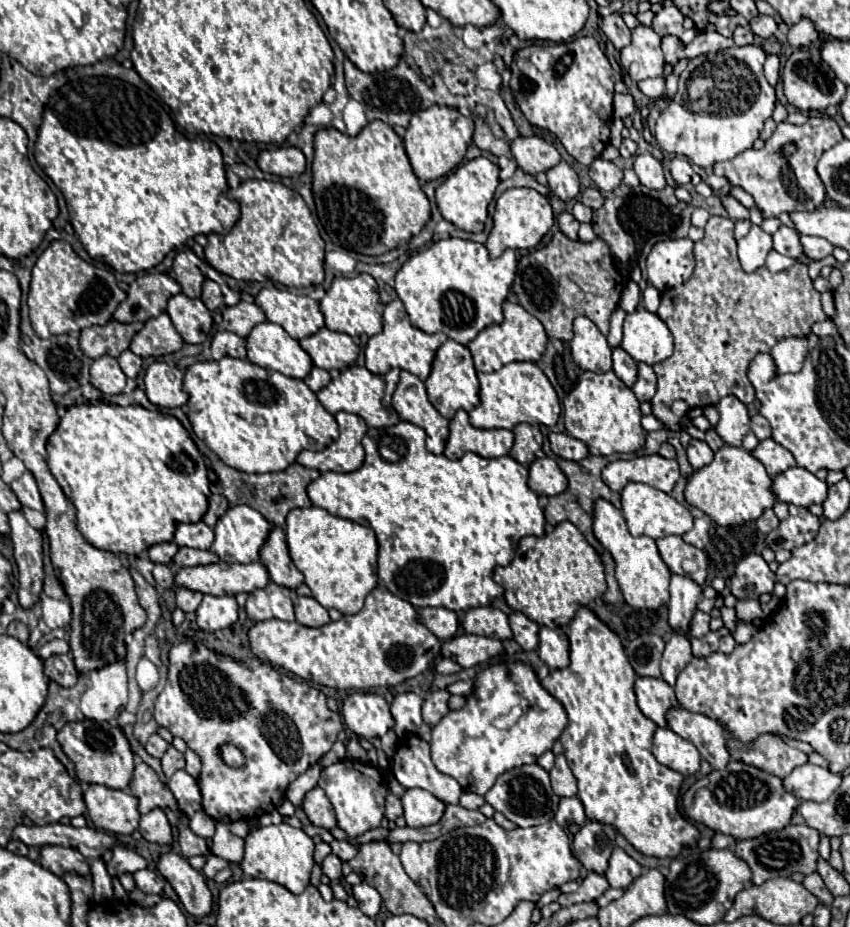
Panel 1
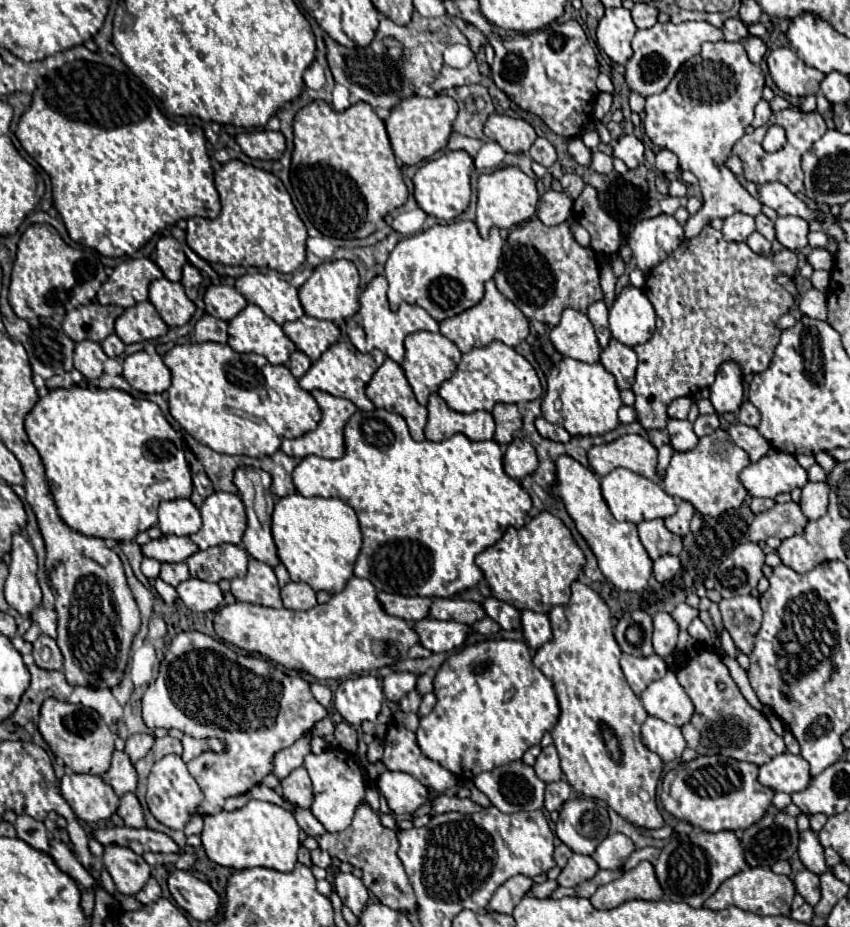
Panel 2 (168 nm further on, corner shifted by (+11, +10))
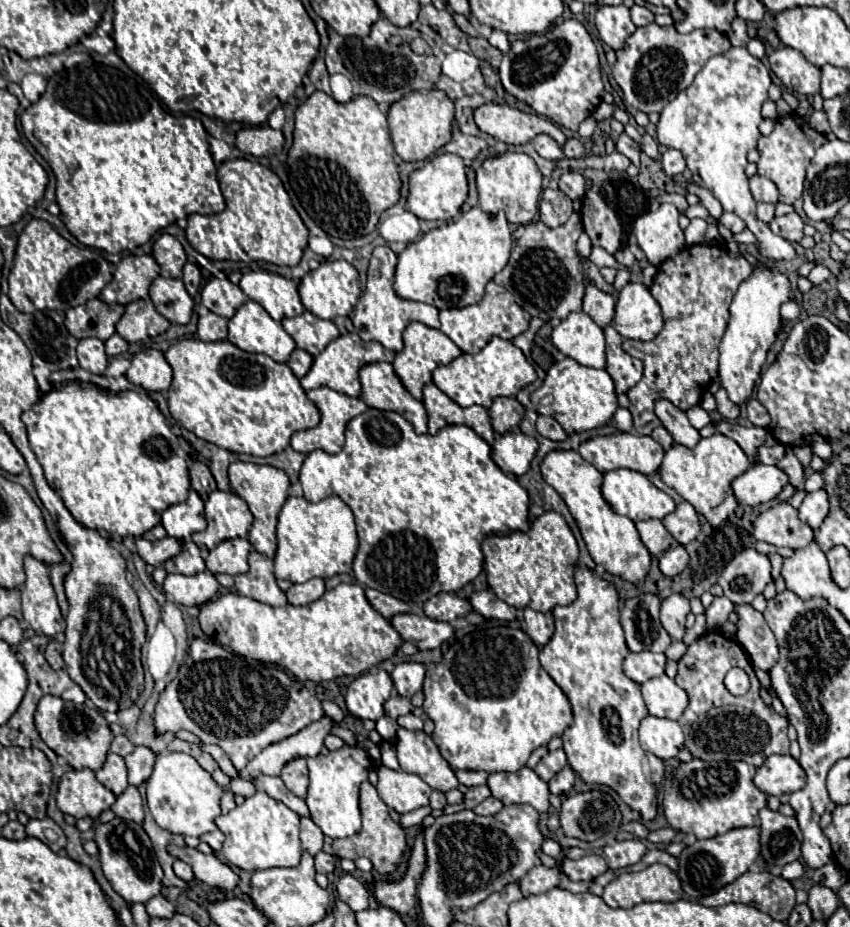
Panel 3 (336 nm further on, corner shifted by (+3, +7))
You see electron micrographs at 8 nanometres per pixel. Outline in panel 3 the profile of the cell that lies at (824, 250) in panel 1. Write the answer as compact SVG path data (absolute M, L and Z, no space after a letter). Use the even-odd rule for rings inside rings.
M796 212L774 218L770 222L770 228L772 228L774 234L778 234L778 236L790 240L790 242L800 242L802 236L804 236L804 222Z

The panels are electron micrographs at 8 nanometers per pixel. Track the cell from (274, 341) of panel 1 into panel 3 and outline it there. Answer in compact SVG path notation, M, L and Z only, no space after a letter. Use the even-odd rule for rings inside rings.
M252 300L230 318L228 342L244 352L266 354L276 362L288 362L296 350L296 342L286 334L282 324L272 320L270 314Z

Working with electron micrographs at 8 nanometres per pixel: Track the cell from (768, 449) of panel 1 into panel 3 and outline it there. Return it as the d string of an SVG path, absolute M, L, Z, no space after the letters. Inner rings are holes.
M722 420L720 424L716 424L716 428L738 442L738 446L750 456L750 458L758 458L758 448L766 444L768 438L768 430L766 428L756 428L756 426L740 426L738 422L726 422Z

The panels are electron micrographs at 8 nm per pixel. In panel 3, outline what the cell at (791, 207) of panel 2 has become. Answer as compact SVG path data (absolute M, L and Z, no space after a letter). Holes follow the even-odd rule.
M754 176L754 178L750 178L750 190L752 190L752 196L754 196L756 202L778 204L780 192L778 192L778 186L772 180L762 178L762 176Z

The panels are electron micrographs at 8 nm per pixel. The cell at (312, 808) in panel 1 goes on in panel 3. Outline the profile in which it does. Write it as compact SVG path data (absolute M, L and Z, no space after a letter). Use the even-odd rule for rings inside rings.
M296 758L292 762L288 762L280 774L282 782L286 784L286 788L296 794L298 798L306 798L308 796L308 766L304 758Z

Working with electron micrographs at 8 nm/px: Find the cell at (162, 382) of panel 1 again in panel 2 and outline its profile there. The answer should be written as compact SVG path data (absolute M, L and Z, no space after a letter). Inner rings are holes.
M138 351L124 359L124 379L140 393L164 393L170 387L170 369L158 353Z

